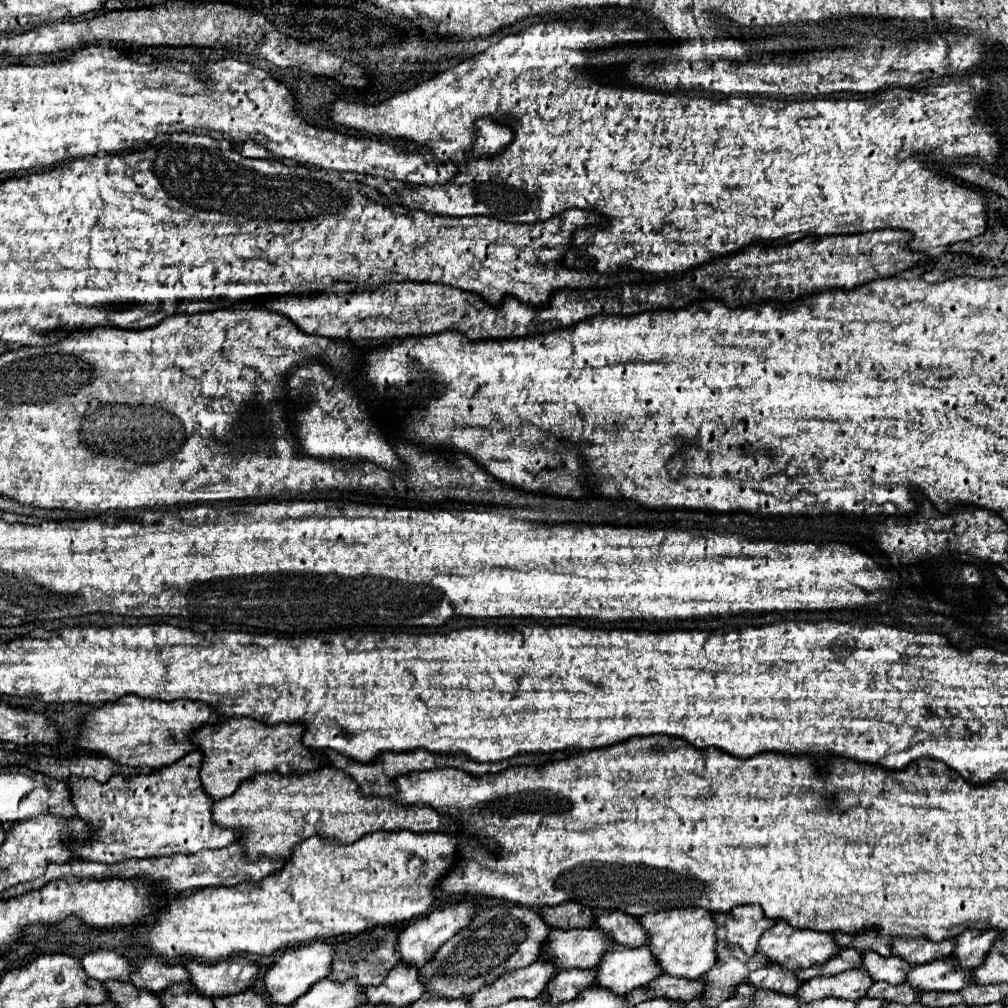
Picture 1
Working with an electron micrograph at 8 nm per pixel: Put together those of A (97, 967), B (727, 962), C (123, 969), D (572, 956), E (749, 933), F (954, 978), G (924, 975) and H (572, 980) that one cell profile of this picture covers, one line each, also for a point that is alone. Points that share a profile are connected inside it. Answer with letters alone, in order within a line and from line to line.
A C
B
D
E
F G
H

